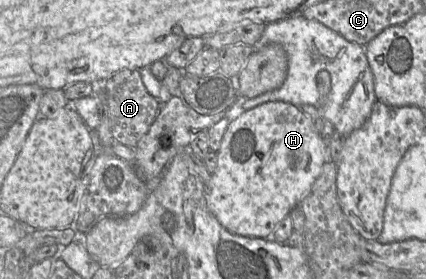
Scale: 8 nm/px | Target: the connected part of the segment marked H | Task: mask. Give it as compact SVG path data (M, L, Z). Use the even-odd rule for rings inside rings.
M272 101L235 114L223 136L218 151L217 169L206 186L206 200L211 213L233 234L272 239L277 225L308 195L323 165L328 161L328 147L310 118L299 106Z

